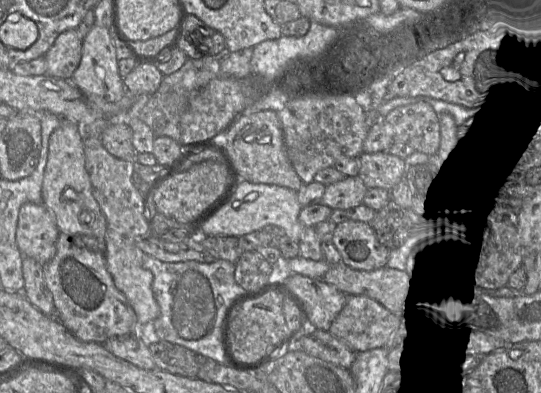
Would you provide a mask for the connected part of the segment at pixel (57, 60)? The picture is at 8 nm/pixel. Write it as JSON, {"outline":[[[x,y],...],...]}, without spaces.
{"outline":[[[76,29],[66,30],[59,34],[45,54],[46,75],[70,80],[81,61],[82,41]]]}

